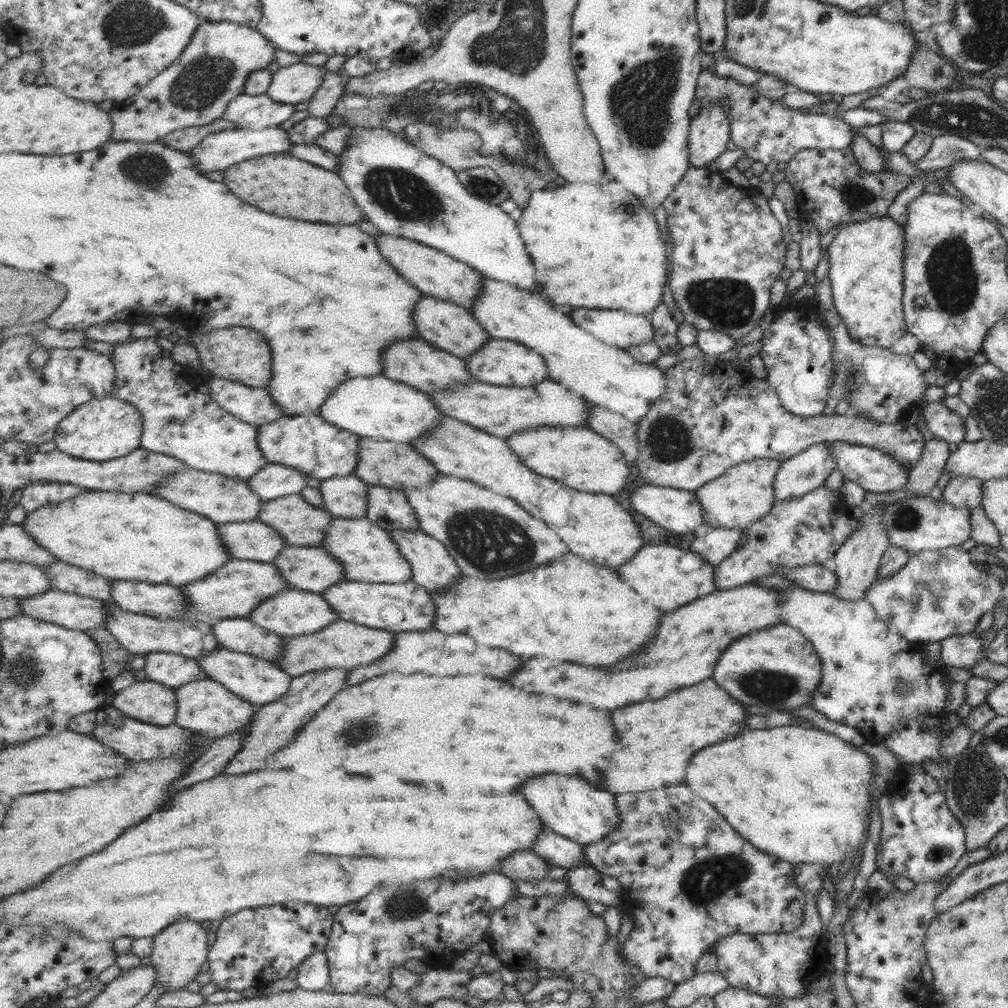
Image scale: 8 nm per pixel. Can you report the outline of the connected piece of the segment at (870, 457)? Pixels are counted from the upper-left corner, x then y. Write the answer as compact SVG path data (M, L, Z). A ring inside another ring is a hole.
M833 441L827 443L829 453L835 459L835 468L843 475L844 479L855 482L858 486L871 493L892 492L904 489L907 484L907 467L903 467L892 455L882 453L869 446L849 444L847 442Z

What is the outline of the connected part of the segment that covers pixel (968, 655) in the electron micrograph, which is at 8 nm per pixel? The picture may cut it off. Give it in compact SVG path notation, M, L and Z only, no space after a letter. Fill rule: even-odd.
M973 633L952 635L942 638L938 658L949 667L971 669L977 662L985 659L985 648L981 637Z

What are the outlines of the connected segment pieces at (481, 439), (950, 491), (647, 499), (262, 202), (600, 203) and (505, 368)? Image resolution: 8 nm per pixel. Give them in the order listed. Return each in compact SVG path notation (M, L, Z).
M443 416L437 430L411 443L435 463L442 474L475 482L513 498L531 515L557 531L568 544L570 552L584 560L617 569L633 560L647 545L641 526L612 495L580 492L537 473L521 461L506 438L489 434L457 418Z
M957 475L950 478L942 490L941 499L956 508L980 507L982 500L982 482L969 476Z
M645 484L630 501L635 511L673 534L692 534L704 521L702 504L693 491Z
M291 153L271 154L241 162L223 172L223 182L241 199L271 214L305 218L311 222L333 222L357 225L365 218L364 210L347 188L341 175L321 166L305 162Z
M604 181L599 184L589 182L577 182L577 184L567 184L563 188L557 190L537 190L531 194L529 200L529 208L517 216L517 210L513 210L513 219L517 218L517 222L521 222L521 235L525 234L525 245L529 249L529 253L533 250L533 261L537 276L541 278L541 284L545 284L545 292L541 294L541 298L549 296L553 298L557 304L571 304L572 307L585 307L588 309L611 309L611 310L624 310L633 314L649 315L657 306L663 302L663 294L667 292L667 286L670 285L672 280L671 275L671 262L673 262L673 248L669 239L665 241L661 226L657 222L657 216L653 209L643 207L637 198L631 194L619 181Z
M493 338L479 352L467 356L465 361L475 380L497 386L535 386L549 379L545 357L539 351L517 341Z

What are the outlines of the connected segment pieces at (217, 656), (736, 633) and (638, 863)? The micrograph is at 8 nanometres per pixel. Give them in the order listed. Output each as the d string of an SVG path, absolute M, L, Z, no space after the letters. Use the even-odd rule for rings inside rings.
M225 647L215 650L215 652L209 652L205 656L199 656L197 660L205 669L207 678L221 682L229 690L241 695L241 698L247 699L258 707L275 702L287 694L294 679L294 676L287 673L277 662Z
M753 582L730 589L717 589L664 616L665 622L661 624L653 644L645 646L645 654L623 662L621 666L605 668L605 674L595 674L595 666L579 666L569 662L549 666L549 658L535 658L525 662L525 670L515 674L511 680L529 692L553 694L557 698L569 698L575 702L593 704L597 708L615 710L647 698L659 700L671 690L696 685L712 676L721 654L731 642L753 633L753 630L786 622L779 590Z
M671 786L671 788L661 788L661 790L647 790L647 792L634 793L629 791L625 794L617 795L617 807L621 813L623 824L619 830L615 830L613 834L609 834L605 840L601 842L593 842L593 844L585 844L585 858L588 862L596 867L603 875L608 875L615 878L621 884L621 890L625 894L625 910L631 912L633 928L629 937L621 944L621 953L624 960L632 966L638 966L642 972L645 972L650 978L661 977L678 985L684 981L689 981L694 978L693 966L695 960L709 948L709 944L713 944L715 940L720 940L721 937L727 937L735 933L741 934L773 934L789 932L799 924L801 924L803 910L805 906L804 892L795 885L793 881L792 864L779 860L770 854L765 854L757 848L753 848L749 842L745 842L741 836L737 836L731 826L723 820L721 814L715 812L715 808L701 800L697 794L693 794L693 790L689 786ZM691 808L693 808L693 838L699 838L701 842L693 840L693 846L681 844L683 838L683 830L679 826L683 816L691 816Z

